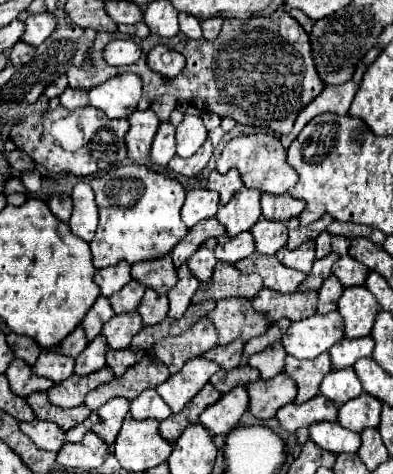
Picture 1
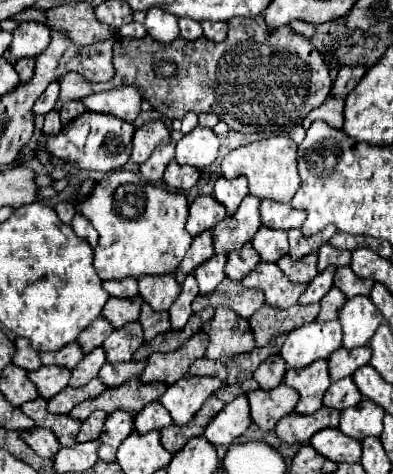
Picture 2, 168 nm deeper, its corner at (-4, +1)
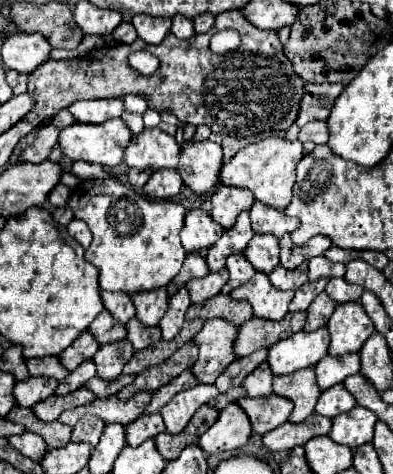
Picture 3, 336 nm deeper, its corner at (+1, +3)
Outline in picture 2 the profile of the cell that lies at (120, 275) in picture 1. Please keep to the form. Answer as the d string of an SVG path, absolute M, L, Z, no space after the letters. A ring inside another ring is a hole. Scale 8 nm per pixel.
M136 278L108 280L108 282L104 282L104 290L114 298L136 298L138 296L138 282L136 282Z

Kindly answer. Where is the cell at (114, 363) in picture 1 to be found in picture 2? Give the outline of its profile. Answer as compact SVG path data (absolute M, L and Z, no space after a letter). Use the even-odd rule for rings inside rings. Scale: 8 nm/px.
M126 362L126 364L104 364L98 378L108 386L108 388L116 388L122 386L126 380L140 376L144 370L146 362Z

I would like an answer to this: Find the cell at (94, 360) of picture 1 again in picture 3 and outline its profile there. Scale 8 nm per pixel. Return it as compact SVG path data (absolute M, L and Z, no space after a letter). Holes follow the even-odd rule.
M85 360L85 362L81 362L73 372L69 372L69 376L65 378L65 380L61 380L59 382L59 386L57 386L57 392L55 394L69 394L69 392L73 392L73 390L77 390L79 386L83 386L89 378L93 378L95 376L95 362L93 360Z

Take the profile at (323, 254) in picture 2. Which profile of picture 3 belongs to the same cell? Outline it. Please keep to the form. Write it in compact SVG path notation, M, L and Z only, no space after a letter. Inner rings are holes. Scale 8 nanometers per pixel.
M323 254L315 256L309 262L309 282L315 282L317 278L333 278L333 276L345 276L345 264L331 262Z

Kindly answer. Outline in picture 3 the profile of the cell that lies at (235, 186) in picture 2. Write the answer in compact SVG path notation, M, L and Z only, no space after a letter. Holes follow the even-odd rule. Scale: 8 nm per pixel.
M219 184L217 192L211 196L211 216L223 228L231 228L231 224L235 224L235 218L239 216L239 212L249 210L253 200L255 198L251 196L251 192L247 192L247 188Z

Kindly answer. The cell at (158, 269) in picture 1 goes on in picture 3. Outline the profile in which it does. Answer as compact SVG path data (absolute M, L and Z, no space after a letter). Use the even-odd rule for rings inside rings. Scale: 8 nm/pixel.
M159 288L153 292L133 292L131 300L137 308L137 316L139 320L143 320L145 326L157 326L157 322L161 320L161 316L167 310L167 290Z

